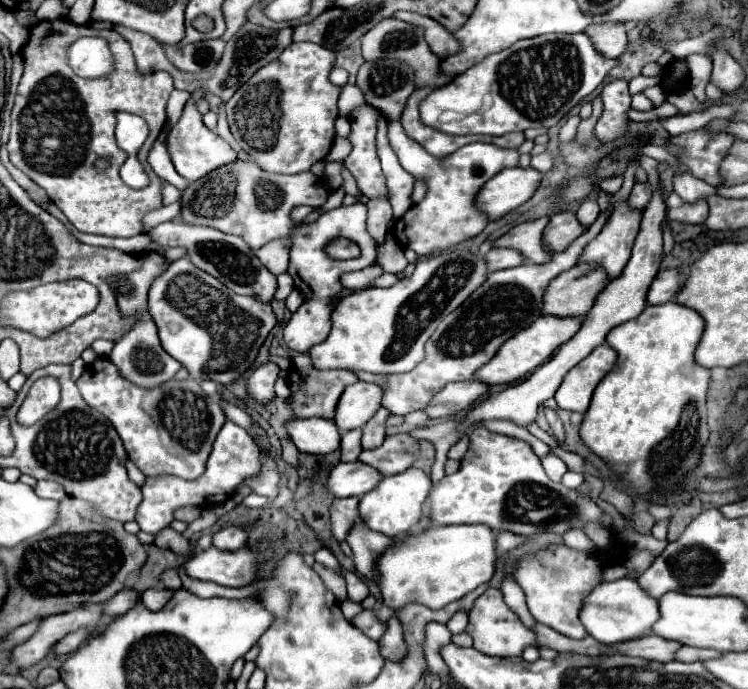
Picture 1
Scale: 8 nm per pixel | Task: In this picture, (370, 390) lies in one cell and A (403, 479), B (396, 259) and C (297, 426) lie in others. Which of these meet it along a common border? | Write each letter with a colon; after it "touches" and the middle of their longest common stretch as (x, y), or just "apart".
A: apart
B: apart
C: touches (337, 427)

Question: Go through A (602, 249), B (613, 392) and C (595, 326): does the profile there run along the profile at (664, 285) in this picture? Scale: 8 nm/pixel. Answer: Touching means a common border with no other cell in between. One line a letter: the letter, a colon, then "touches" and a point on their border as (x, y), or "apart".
A: apart
B: touches (661, 303)
C: touches (650, 285)

